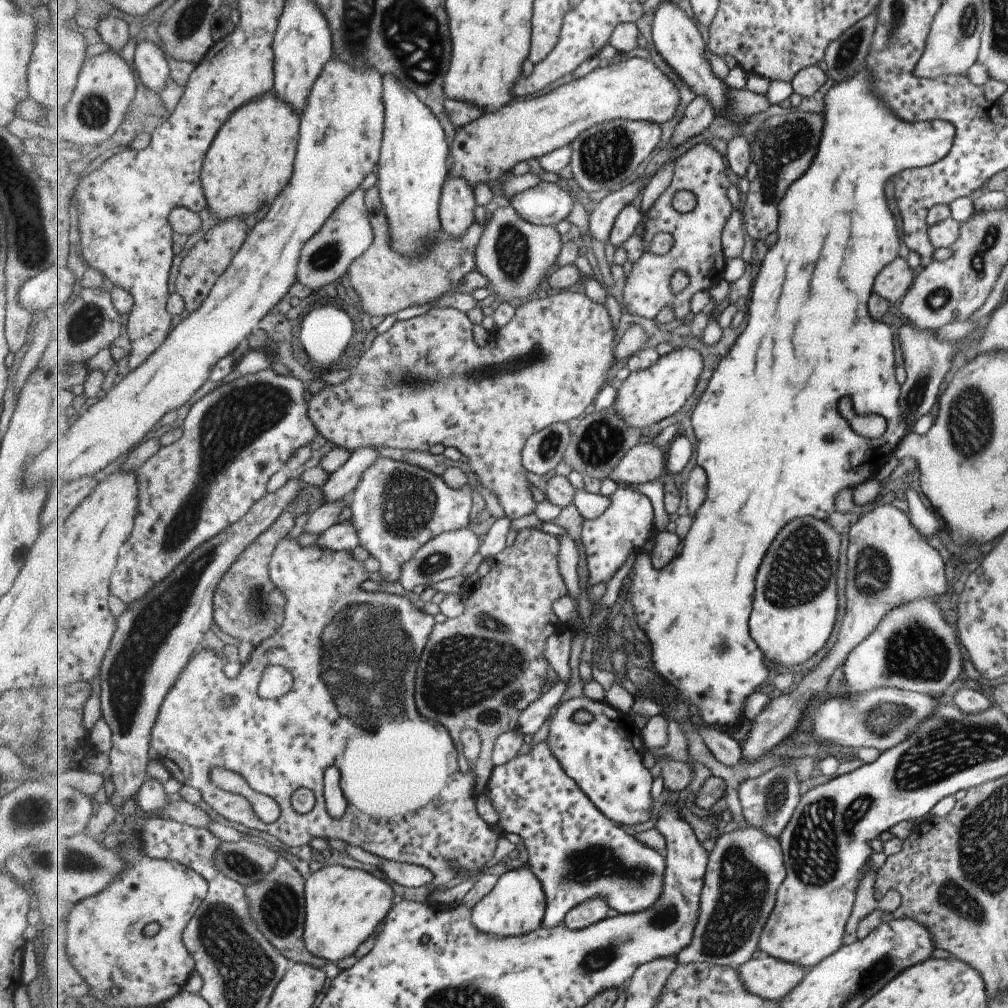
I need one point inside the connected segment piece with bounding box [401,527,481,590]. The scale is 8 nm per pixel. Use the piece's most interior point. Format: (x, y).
(443, 558)

